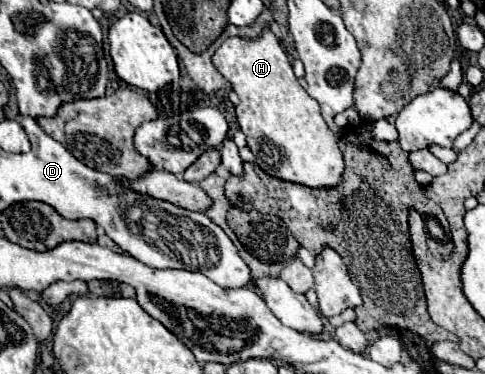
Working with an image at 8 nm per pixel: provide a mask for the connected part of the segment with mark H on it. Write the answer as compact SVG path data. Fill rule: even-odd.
M269 27L255 41L227 39L213 55L213 63L241 99L235 107L239 127L247 137L255 163L267 175L311 189L341 185L343 157L337 137L323 121L319 103L299 85L285 49Z

